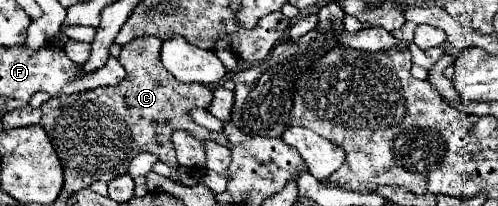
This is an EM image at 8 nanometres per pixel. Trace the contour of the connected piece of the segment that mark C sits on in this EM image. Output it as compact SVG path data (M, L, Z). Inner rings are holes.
M144 35L126 43L118 61L128 71L128 77L114 87L96 87L84 93L52 97L42 103L40 125L48 133L60 161L64 167L66 181L88 187L92 181L112 181L124 175L128 163L140 151L150 151L168 167L178 167L176 153L170 135L176 129L186 129L196 139L216 139L228 145L224 133L210 133L208 129L196 125L190 117L192 107L208 107L212 103L212 91L200 83L180 83L176 81L160 63L162 39Z

